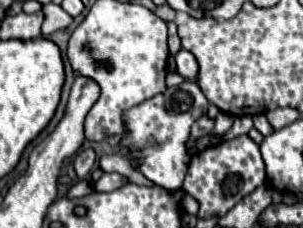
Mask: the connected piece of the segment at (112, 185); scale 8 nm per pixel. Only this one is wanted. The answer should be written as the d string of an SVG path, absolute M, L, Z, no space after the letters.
M103 174L101 178L99 178L99 182L95 182L95 190L97 192L111 192L111 190L117 190L117 188L121 188L125 184L125 176L121 176L121 174Z

